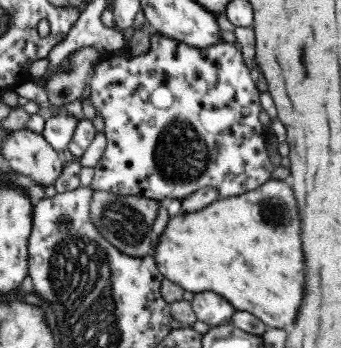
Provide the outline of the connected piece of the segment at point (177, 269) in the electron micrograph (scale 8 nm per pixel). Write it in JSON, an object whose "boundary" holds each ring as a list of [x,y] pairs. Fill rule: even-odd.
{"boundary":[[[270,179],[261,187],[218,199],[192,214],[169,219],[152,250],[164,279],[194,294],[212,292],[225,299],[236,311],[250,312],[268,328],[289,330],[295,323],[306,288],[306,266],[302,252],[301,218],[295,194],[288,180]]]}

